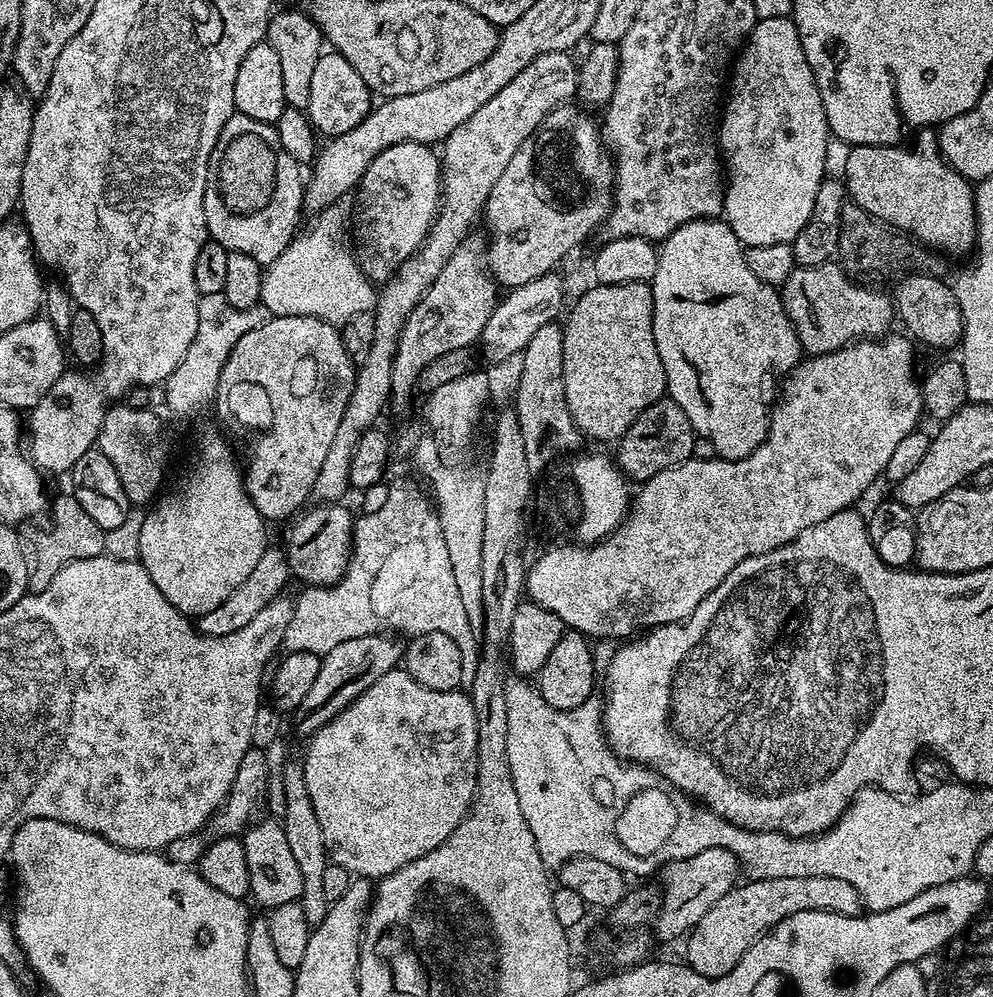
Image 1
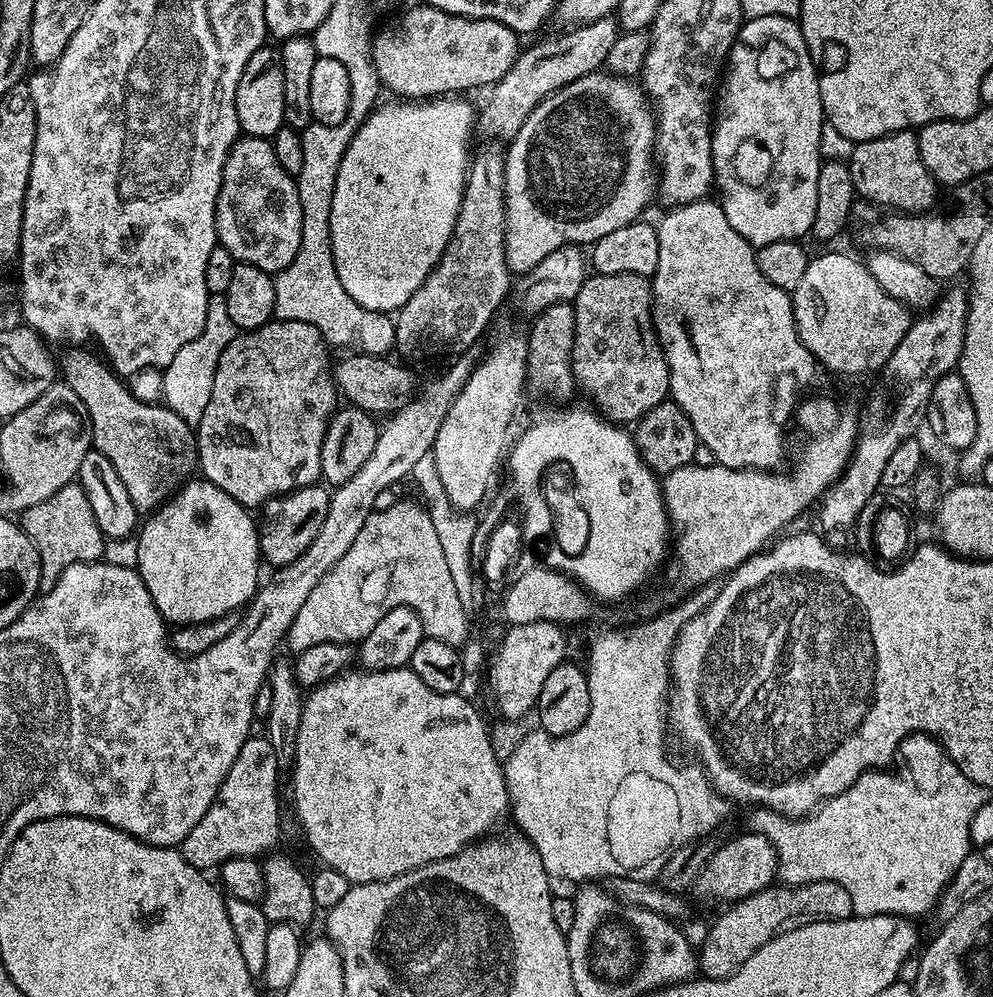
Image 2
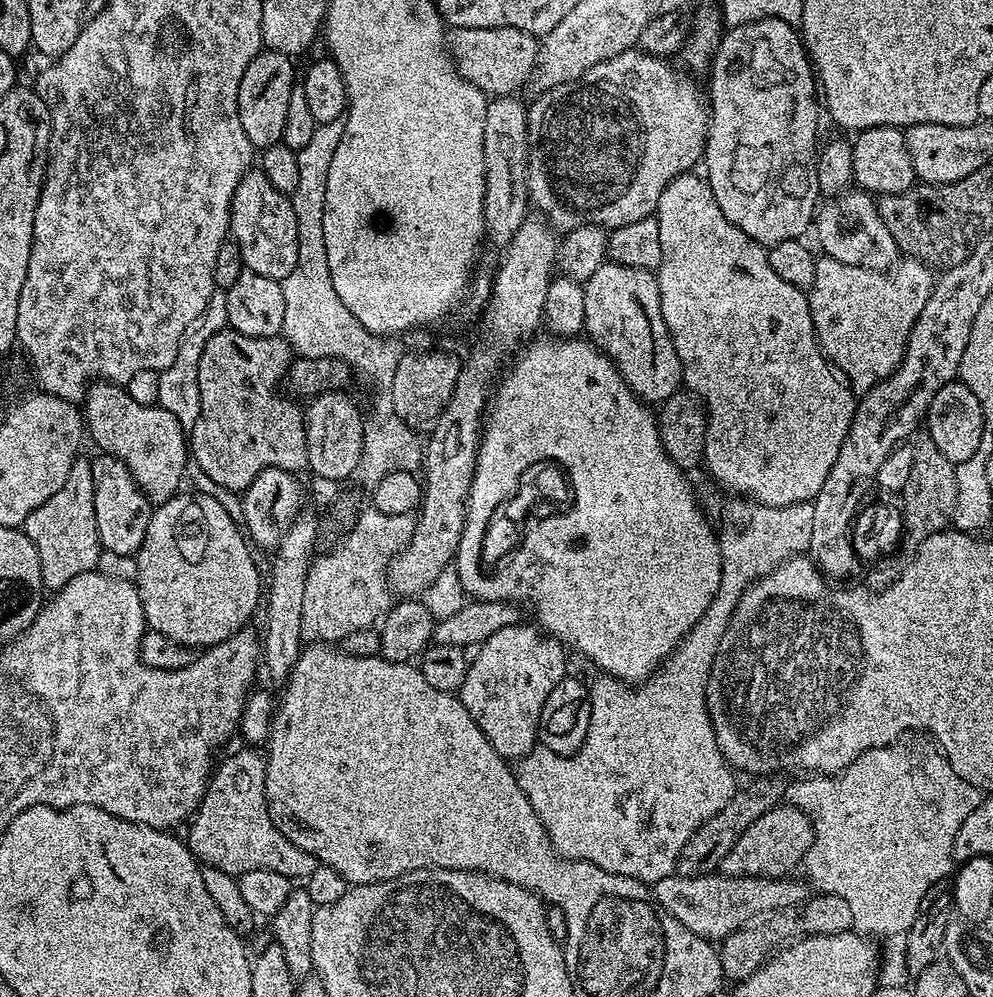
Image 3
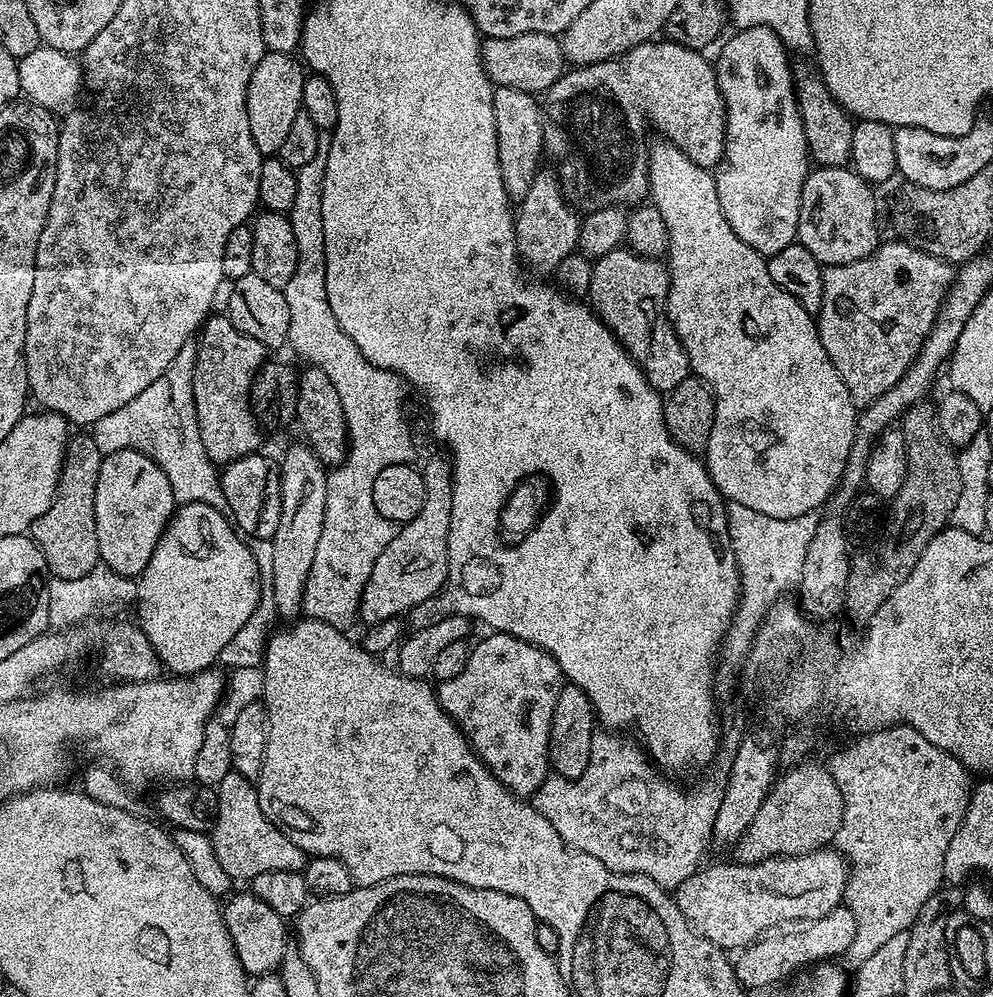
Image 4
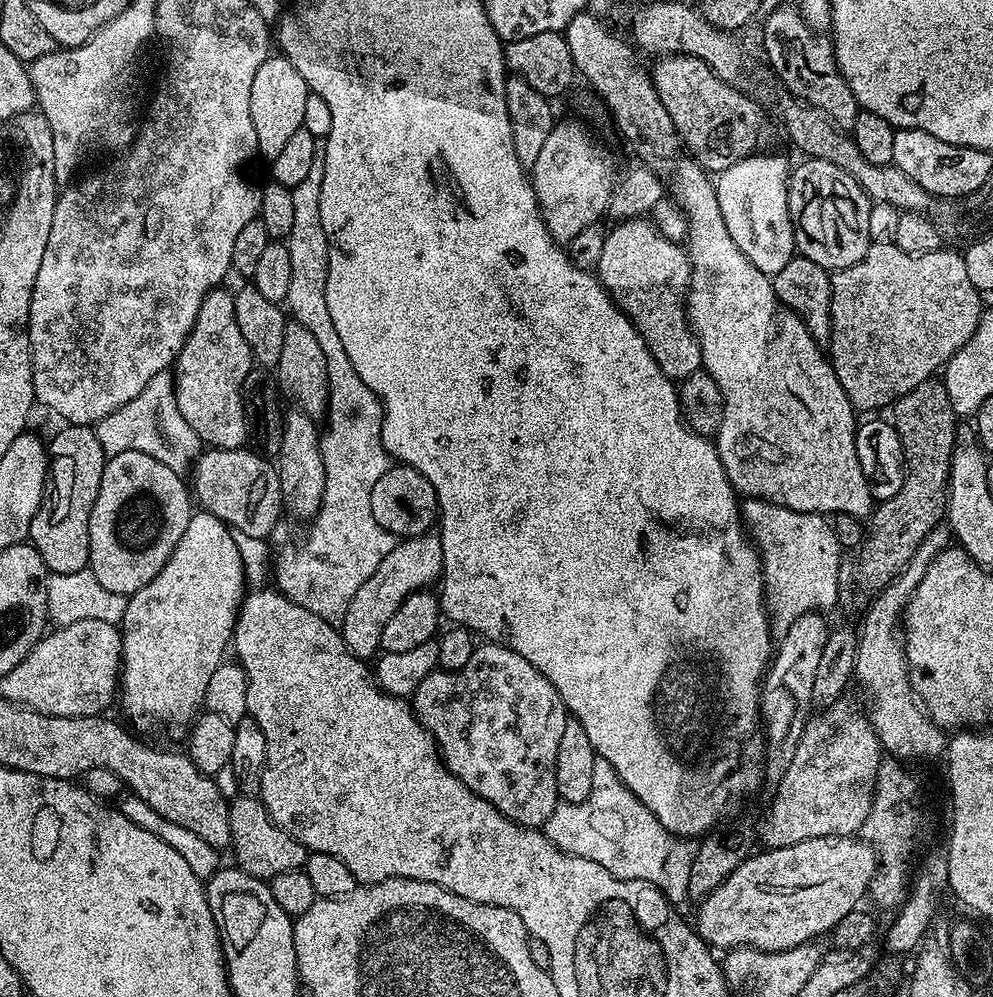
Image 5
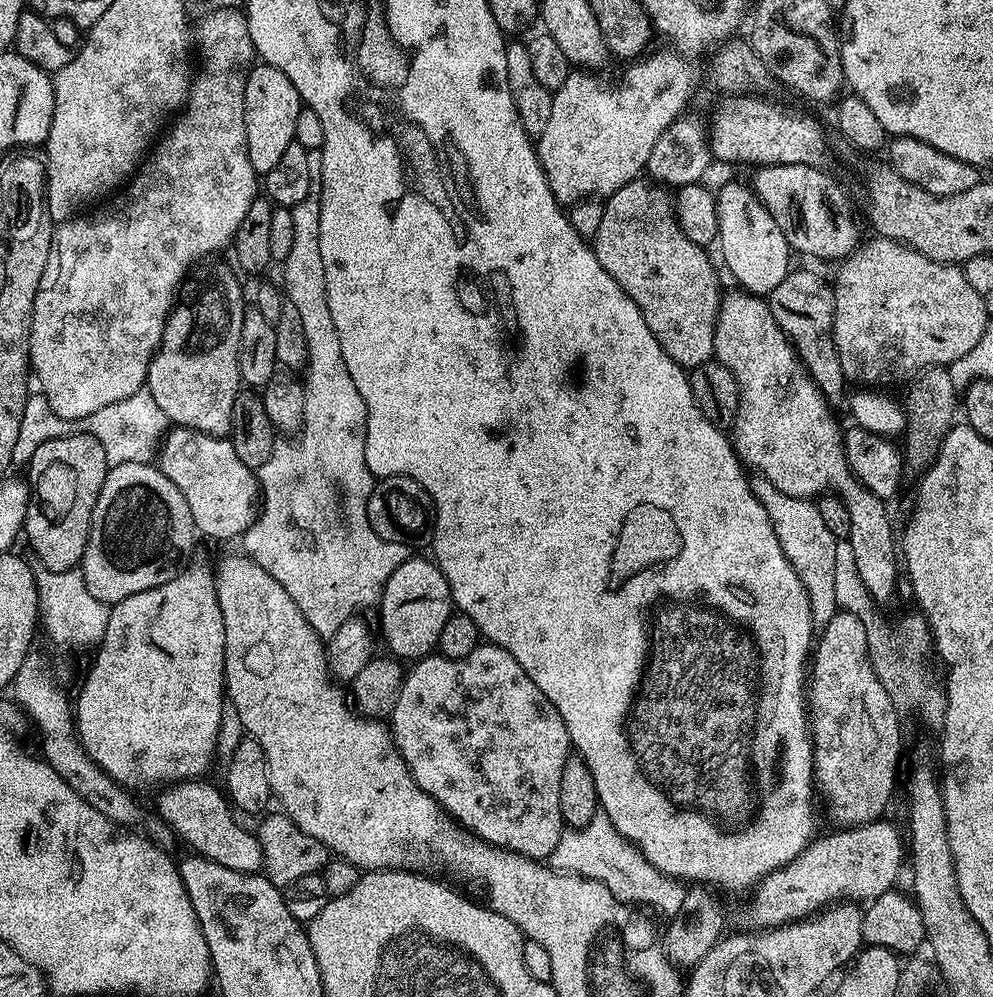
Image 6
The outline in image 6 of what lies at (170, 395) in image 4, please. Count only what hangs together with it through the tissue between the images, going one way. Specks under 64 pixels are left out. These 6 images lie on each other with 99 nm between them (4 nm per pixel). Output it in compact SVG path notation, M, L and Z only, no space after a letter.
M144 386L128 398L103 406L102 410L88 414L81 420L67 420L56 416L44 396L32 394L22 410L22 426L18 426L18 442L14 442L12 463L16 466L27 465L34 450L38 450L42 442L50 442L63 436L77 436L79 432L87 432L89 436L102 442L102 450L106 450L106 462L109 466L126 462L148 462L157 455L169 428L170 422L166 414L154 400L154 394L150 394Z

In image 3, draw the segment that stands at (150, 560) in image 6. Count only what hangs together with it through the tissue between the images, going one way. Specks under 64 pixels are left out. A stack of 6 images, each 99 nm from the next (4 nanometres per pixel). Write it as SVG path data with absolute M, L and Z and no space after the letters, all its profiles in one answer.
M100 454L92 460L94 470L94 518L98 518L98 538L103 551L135 556L146 538L153 505L138 487L130 470L118 457Z

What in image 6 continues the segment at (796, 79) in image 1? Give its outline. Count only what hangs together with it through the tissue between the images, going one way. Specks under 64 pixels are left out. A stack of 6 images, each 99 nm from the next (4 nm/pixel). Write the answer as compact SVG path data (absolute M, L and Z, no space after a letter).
M728 184L716 192L718 210L718 249L724 255L724 264L732 271L739 287L746 292L767 294L786 278L790 271L790 249L786 234L774 222L770 210L751 187L744 184Z

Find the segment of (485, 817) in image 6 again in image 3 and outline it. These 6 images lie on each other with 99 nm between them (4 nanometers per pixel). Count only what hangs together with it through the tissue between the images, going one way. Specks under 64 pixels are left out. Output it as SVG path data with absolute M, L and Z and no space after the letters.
M511 624L490 634L475 649L476 656L474 652L458 693L462 706L470 710L470 718L478 722L478 730L486 734L490 746L509 762L519 761L537 747L542 706L546 706L550 690L569 671L564 661L565 645L529 624Z

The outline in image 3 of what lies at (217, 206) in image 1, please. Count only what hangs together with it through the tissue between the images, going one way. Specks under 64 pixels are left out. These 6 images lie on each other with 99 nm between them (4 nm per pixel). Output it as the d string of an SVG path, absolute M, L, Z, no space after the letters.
M250 170L244 176L242 182L238 184L238 190L235 191L235 196L231 202L229 233L239 246L239 252L242 254L247 271L260 274L264 278L274 278L283 282L289 276L291 270L294 270L294 266L297 265L298 226L292 199L287 193L273 186L264 173L259 170Z

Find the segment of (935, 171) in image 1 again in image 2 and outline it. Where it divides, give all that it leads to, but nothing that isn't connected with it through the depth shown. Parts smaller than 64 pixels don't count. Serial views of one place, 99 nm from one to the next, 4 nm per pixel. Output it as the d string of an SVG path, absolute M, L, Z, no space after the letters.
M905 130L876 140L862 140L853 148L856 149L850 159L852 181L863 199L897 212L927 212L937 203L938 185L922 162L915 131Z

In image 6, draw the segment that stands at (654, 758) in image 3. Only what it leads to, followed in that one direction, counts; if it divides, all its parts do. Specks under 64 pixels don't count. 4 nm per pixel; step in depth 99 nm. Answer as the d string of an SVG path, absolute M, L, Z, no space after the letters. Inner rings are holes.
M759 474L753 475L750 483L752 493L758 502L762 502L762 510L766 510L766 515L778 534L784 557L794 566L798 578L804 583L804 589L808 591L813 625L828 624L838 611L834 598L834 550L837 541L834 534L830 534L829 528L823 524L822 514L818 514L816 504L811 499L782 494L774 482ZM597 814L586 824L561 831L560 841L551 854L550 864L559 871L602 882L606 890L610 890L610 894L614 894L619 900L636 906L649 904L650 907L665 912L665 917L676 916L678 910L682 910L685 885L676 876L656 868L640 848L616 828L608 815Z

